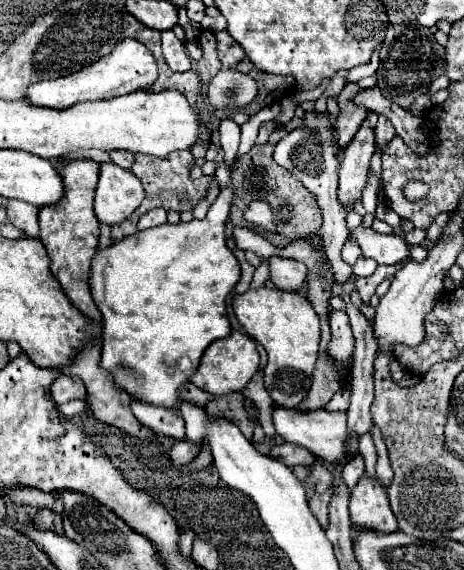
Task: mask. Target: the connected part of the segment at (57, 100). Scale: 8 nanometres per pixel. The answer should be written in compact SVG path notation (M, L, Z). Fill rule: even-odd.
M124 38L114 46L114 50L108 56L96 60L94 64L90 64L70 76L58 78L58 80L44 80L44 82L32 84L28 88L26 102L36 104L36 106L64 110L78 102L108 100L108 98L136 92L136 90L148 90L156 82L156 78L158 78L158 66L156 66L152 52L142 42L138 42L134 38Z

